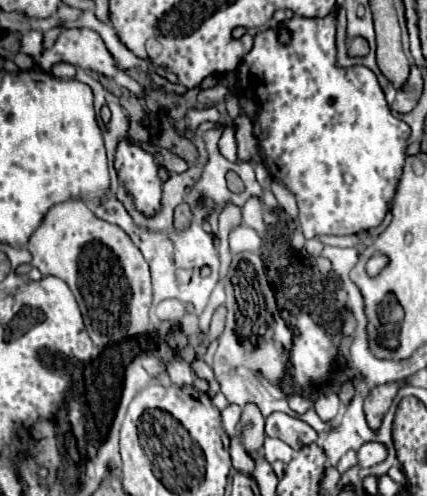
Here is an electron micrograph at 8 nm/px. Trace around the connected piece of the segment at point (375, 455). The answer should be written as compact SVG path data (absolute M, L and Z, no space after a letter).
M370 442L370 444L364 444L356 454L358 454L358 466L370 468L386 458L386 448L378 442Z

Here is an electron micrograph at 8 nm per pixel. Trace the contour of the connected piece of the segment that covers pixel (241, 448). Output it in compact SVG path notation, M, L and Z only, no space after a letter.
M246 404L242 408L240 418L240 434L232 438L230 442L230 454L232 454L232 466L244 474L252 474L254 460L248 452L262 450L262 442L266 438L264 432L264 416L260 414L260 408L256 404Z

